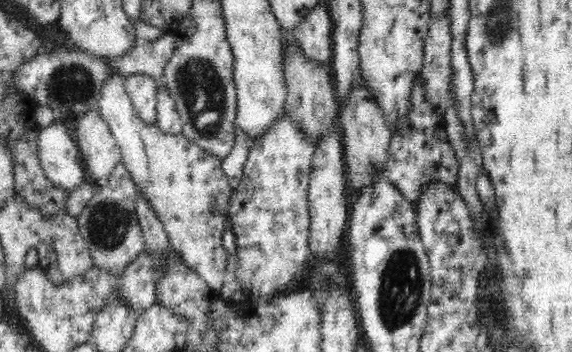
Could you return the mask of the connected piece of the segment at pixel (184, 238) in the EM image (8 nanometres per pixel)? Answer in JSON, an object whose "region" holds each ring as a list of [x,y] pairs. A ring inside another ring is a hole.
{"region":[[[111,74],[103,82],[97,107],[116,138],[116,144],[122,153],[122,162],[131,173],[136,188],[145,195],[145,199],[151,203],[151,209],[155,209],[155,213],[159,215],[173,252],[209,285],[211,291],[217,293],[227,279],[228,252],[223,246],[223,231],[233,194],[233,188],[222,169],[222,160],[202,150],[182,132],[176,135],[164,133],[157,126],[143,121],[137,115],[131,97],[125,92],[125,82],[126,78],[121,74]]]}

